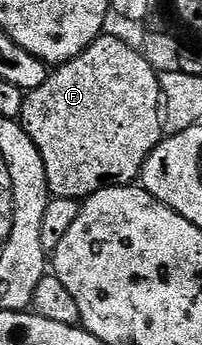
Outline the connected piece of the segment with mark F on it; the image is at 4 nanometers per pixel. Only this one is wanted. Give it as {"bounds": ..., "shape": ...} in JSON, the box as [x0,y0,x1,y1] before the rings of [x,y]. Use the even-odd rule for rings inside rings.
{"bounds":[20,34,164,202],"shape":[[[103,34],[94,40],[88,50],[84,50],[84,54],[72,58],[67,64],[57,65],[47,75],[43,84],[26,92],[20,123],[23,130],[29,134],[32,142],[38,147],[38,153],[44,162],[44,170],[46,171],[46,187],[51,197],[72,198],[82,202],[86,197],[96,194],[102,188],[133,185],[141,177],[144,162],[150,157],[152,150],[156,150],[158,143],[164,139],[164,101],[160,73],[150,64],[145,51],[133,48],[128,43],[122,42],[120,38]]]}

